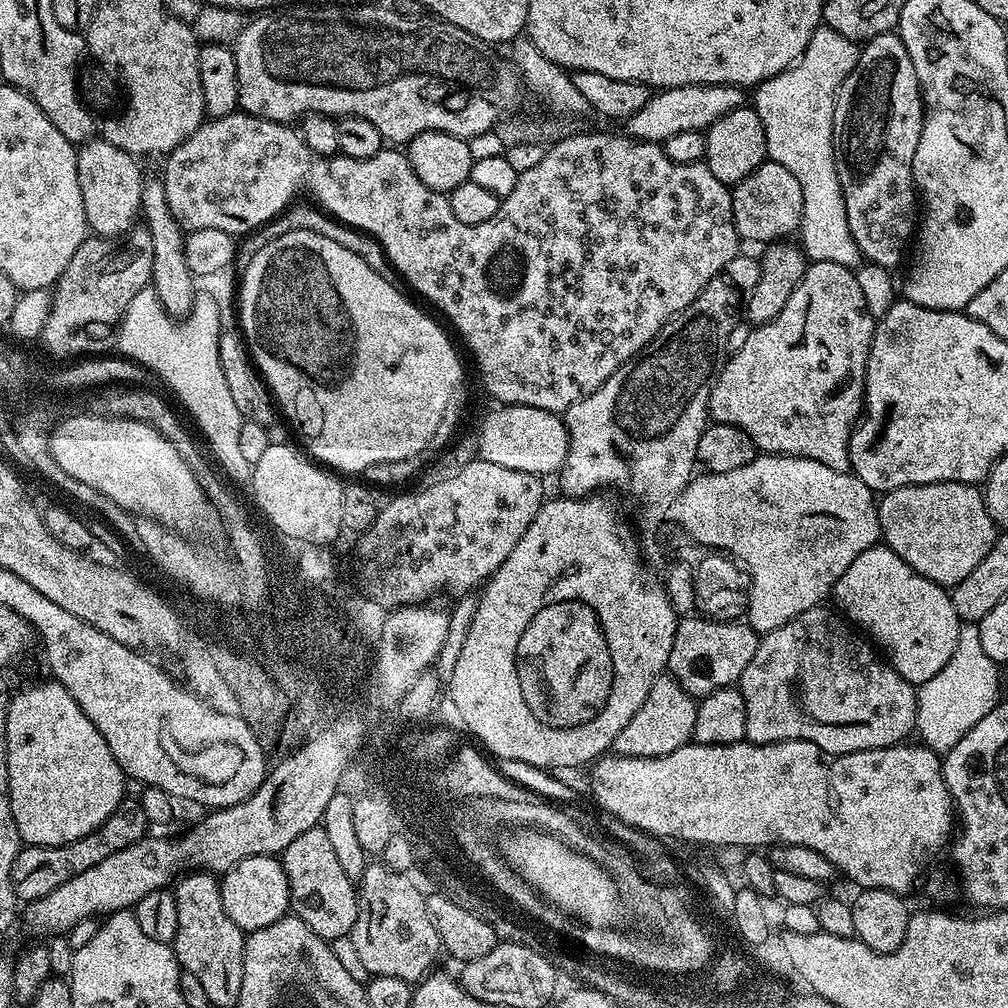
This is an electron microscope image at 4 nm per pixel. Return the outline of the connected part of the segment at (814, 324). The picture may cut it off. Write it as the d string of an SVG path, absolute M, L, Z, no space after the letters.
M811 261L805 267L804 276L794 286L794 294L782 306L782 314L765 324L757 324L745 335L740 349L731 353L723 361L722 367L717 371L712 389L708 395L708 415L717 424L733 424L738 426L756 443L757 449L764 454L779 454L782 456L805 456L807 460L822 462L822 466L830 466L830 470L846 472L851 469L850 462L850 438L852 430L856 427L865 411L864 403L864 375L866 366L870 358L870 346L872 345L872 336L876 332L876 320L866 310L866 298L862 298L862 290L858 287L856 273L846 266L838 266L838 262L818 262Z

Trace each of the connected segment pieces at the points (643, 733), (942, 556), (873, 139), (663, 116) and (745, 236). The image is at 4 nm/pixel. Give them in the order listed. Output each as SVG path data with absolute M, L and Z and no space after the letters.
M657 676L654 686L650 686L650 694L646 694L646 702L642 702L628 724L618 730L611 751L617 756L653 760L678 750L693 739L696 730L696 706L694 697L673 676Z
M958 482L941 484L915 484L905 488L895 488L883 493L878 500L880 514L880 535L883 543L898 554L917 572L930 578L936 584L951 586L962 582L994 546L998 529L984 505L984 498L979 487Z
M884 32L867 41L860 48L860 57L854 70L836 93L832 145L838 182L846 202L850 234L860 248L861 257L869 264L896 270L904 256L903 244L913 239L918 224L918 193L912 179L912 163L923 125L924 102L920 83L914 74L914 62L910 62L910 54L906 54L906 46L899 35Z
M688 84L677 88L665 88L657 91L626 122L627 135L633 140L648 140L651 144L660 144L670 134L682 134L682 130L706 130L718 118L730 114L730 110L745 103L739 87L734 84Z
M765 159L749 176L734 185L731 194L734 226L741 241L753 240L759 246L767 246L791 237L788 235L791 232L793 235L800 227L802 186L798 186L798 178L778 162Z

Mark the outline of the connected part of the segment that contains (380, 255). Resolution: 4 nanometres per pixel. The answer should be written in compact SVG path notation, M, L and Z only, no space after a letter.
M293 203L284 209L282 218L269 220L267 224L263 224L261 228L257 228L254 232L249 232L247 236L239 241L234 261L235 267L238 266L237 269L248 268L254 254L258 254L258 250L262 246L266 246L266 242L272 242L274 238L278 238L282 234L288 234L290 230L310 230L314 234L322 234L322 238L330 238L330 242L338 242L338 246L346 246L346 250L358 254L358 258L362 258L362 262L366 262L366 266L370 266L370 270L374 270L379 276L391 277L393 275L392 264L388 261L388 255L386 255L383 246L378 241L369 238L365 233L357 229L349 228L347 224L343 224L335 216L328 215L323 208L315 203L300 203Z

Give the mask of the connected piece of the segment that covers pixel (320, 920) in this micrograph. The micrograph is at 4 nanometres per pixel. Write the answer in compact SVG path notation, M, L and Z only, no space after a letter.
M317 826L298 834L290 846L286 846L282 853L284 873L288 879L288 899L291 911L314 934L323 940L333 941L343 936L351 936L352 927L358 918L357 885L346 878L338 857L334 854L330 834L322 826Z

